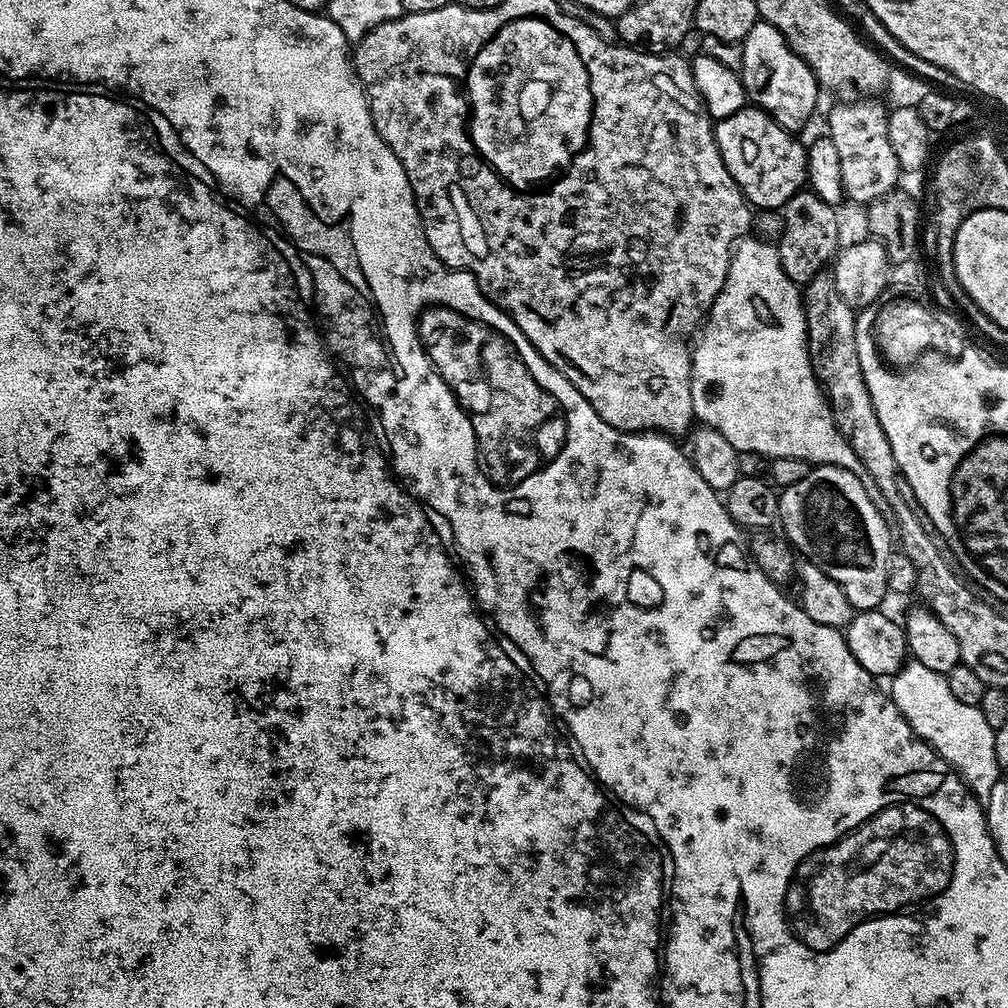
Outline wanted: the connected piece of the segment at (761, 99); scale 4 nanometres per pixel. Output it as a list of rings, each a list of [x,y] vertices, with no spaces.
[[[757,22],[746,34],[742,42],[742,67],[740,77],[744,79],[745,97],[755,107],[768,112],[785,130],[790,133],[799,133],[799,128],[808,124],[808,119],[816,112],[816,103],[822,97],[822,89],[816,83],[816,76],[810,66],[786,42],[784,35],[774,26]]]

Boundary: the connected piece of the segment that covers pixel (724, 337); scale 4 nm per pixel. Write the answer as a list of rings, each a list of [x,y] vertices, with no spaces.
[[[745,238],[736,241],[732,250],[732,261],[726,282],[722,286],[718,298],[714,298],[712,309],[708,311],[702,325],[702,335],[695,341],[692,348],[692,397],[694,398],[696,420],[705,428],[718,430],[722,434],[722,438],[726,438],[726,442],[730,442],[730,446],[734,446],[737,452],[757,452],[759,456],[765,458],[802,458],[809,466],[833,464],[839,468],[850,470],[850,474],[854,474],[860,480],[868,480],[866,466],[862,466],[862,462],[858,462],[858,454],[854,454],[854,450],[850,450],[850,442],[846,442],[846,438],[836,428],[832,409],[829,408],[825,394],[820,389],[820,383],[817,382],[814,370],[810,366],[802,292],[786,274],[775,243],[759,238]]]

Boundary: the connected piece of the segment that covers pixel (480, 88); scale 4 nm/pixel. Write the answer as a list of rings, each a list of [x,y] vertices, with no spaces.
[[[526,20],[512,21],[495,32],[480,52],[472,57],[472,63],[468,66],[466,97],[470,109],[470,135],[475,150],[505,184],[517,190],[523,188],[525,180],[544,180],[544,176],[552,176],[552,172],[556,172],[556,168],[560,168],[560,164],[564,164],[564,160],[568,160],[572,152],[580,149],[580,140],[584,140],[584,124],[588,124],[588,84],[584,84],[584,68],[580,68],[579,61],[575,61],[571,44],[561,40],[544,24],[529,23]]]

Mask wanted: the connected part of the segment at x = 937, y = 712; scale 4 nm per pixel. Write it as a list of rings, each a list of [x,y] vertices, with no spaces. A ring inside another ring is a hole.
[[[913,658],[891,677],[890,684],[892,701],[912,727],[913,734],[925,740],[949,766],[956,769],[964,779],[967,791],[973,792],[977,800],[987,801],[988,795],[1002,778],[1002,769],[998,766],[998,758],[994,758],[996,729],[986,722],[986,718],[982,718],[979,706],[966,706],[966,702],[958,702],[950,690],[947,675],[935,673]]]

